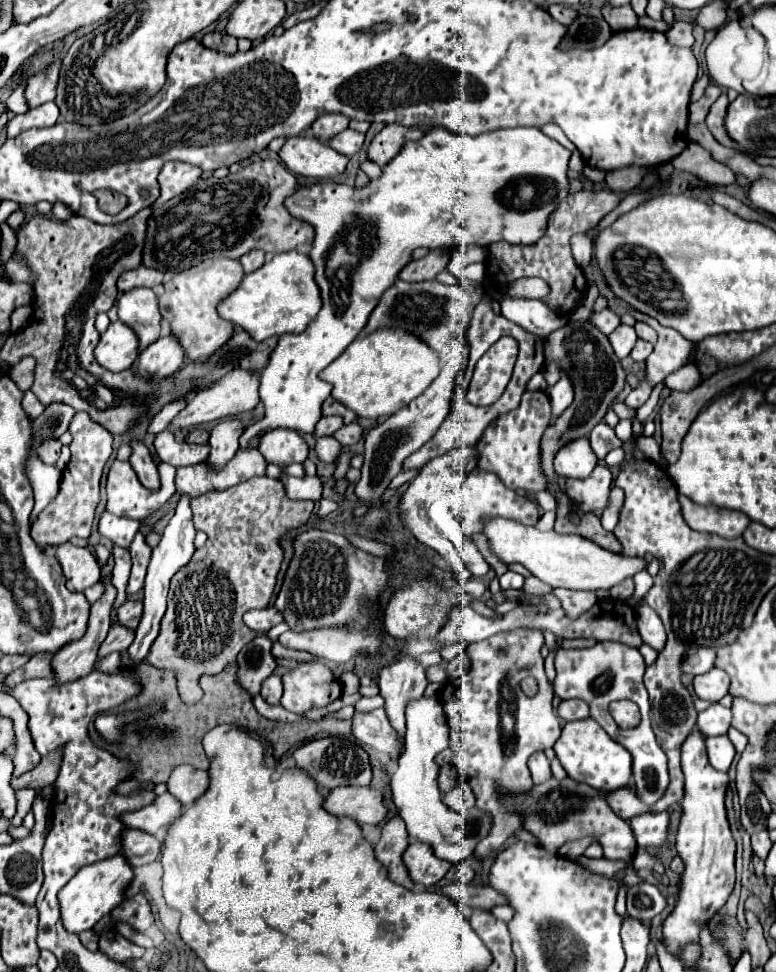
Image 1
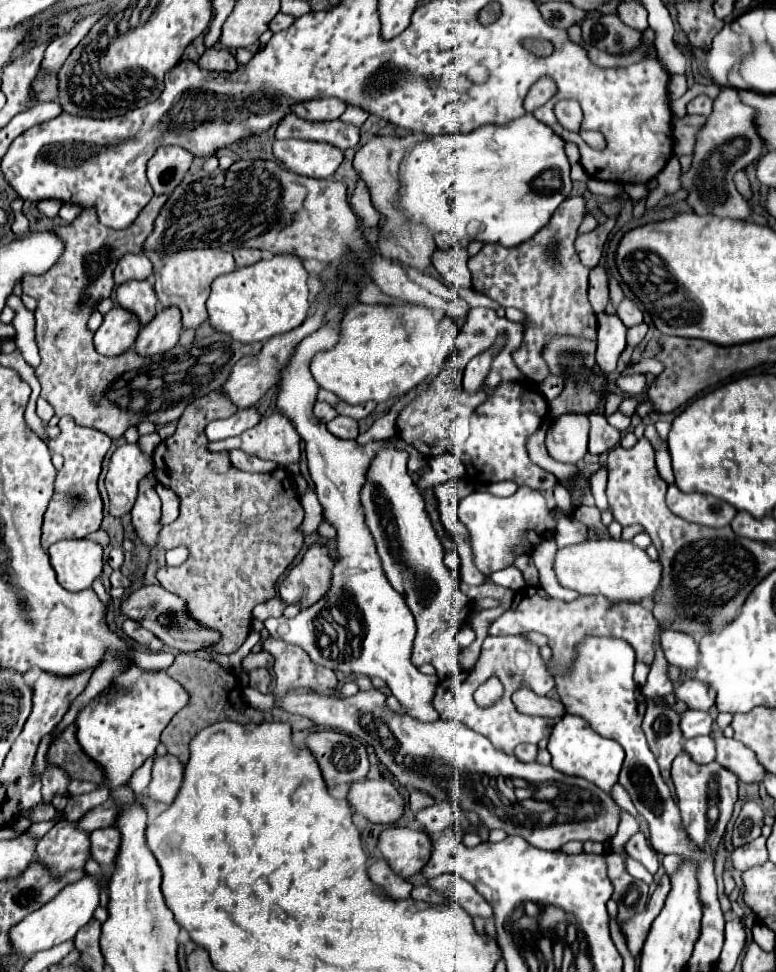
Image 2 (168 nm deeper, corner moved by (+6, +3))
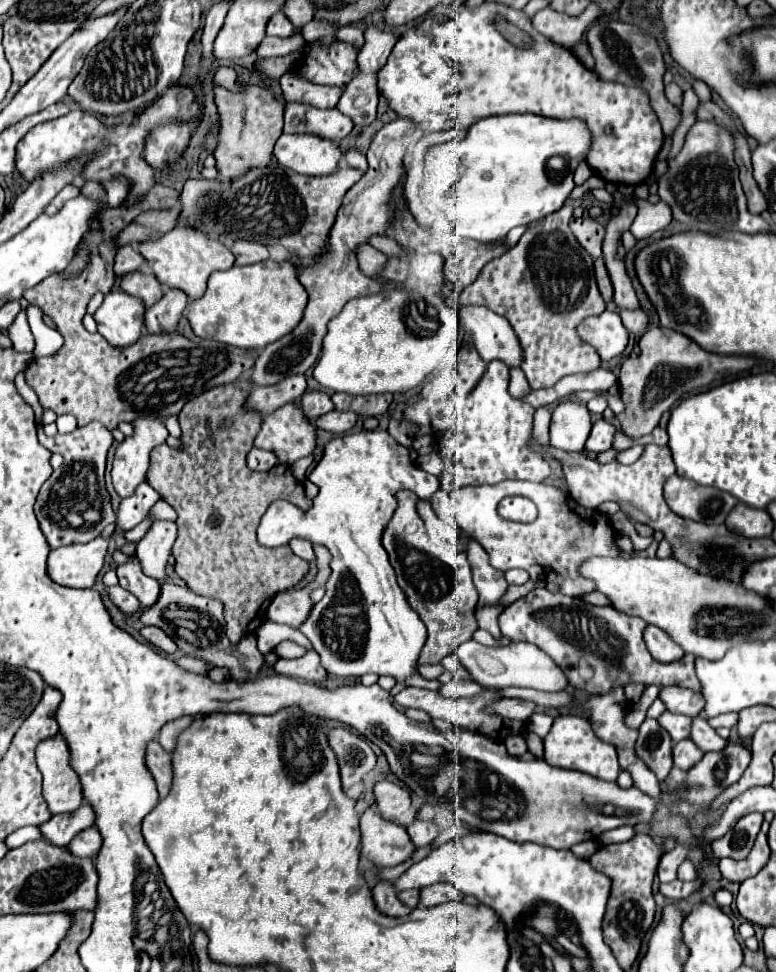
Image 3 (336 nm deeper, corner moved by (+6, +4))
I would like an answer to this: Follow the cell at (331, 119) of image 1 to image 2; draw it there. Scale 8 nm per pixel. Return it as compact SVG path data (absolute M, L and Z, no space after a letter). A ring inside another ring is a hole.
M317 98L311 102L295 104L291 112L309 122L325 122L325 120L337 120L345 112L345 108L347 106L337 98Z

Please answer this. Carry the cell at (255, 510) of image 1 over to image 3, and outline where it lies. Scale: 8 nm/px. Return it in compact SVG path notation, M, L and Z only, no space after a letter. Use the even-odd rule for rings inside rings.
M247 377L237 379L235 383L213 387L191 401L181 409L181 439L185 447L181 451L171 449L169 445L159 445L151 451L151 465L147 471L147 483L167 501L179 515L177 519L177 541L173 543L171 555L175 557L175 573L187 583L187 587L205 597L215 597L225 605L227 637L231 643L237 643L243 635L253 633L265 621L267 607L261 607L267 599L271 601L275 593L295 587L307 573L309 563L297 557L291 547L267 549L257 543L259 519L265 515L267 507L277 499L287 499L301 509L311 507L311 499L305 495L301 481L295 481L291 467L277 465L269 473L251 471L245 465L247 453L253 449L253 439L261 429L263 415L259 411L247 409L247 397L253 391L253 383Z

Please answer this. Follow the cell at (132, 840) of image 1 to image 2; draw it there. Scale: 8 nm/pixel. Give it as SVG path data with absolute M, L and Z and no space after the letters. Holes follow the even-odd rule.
M101 828L91 832L91 854L103 868L113 868L121 846L121 832L111 828Z

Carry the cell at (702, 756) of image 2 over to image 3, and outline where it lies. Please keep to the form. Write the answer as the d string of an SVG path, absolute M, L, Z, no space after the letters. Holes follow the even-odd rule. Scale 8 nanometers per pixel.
M683 739L673 745L673 763L681 771L689 771L701 757L703 757L703 751L699 751L699 747L691 739Z

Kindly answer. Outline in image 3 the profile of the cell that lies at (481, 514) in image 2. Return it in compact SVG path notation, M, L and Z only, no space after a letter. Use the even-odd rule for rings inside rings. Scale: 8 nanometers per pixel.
M503 481L497 485L463 487L453 493L457 501L455 519L461 531L473 537L491 557L495 569L525 569L533 583L545 589L565 595L587 595L595 591L591 579L581 577L579 565L589 557L619 557L621 549L615 543L615 529L607 515L595 509L583 509L567 491L561 491L549 483L527 483L527 481ZM507 495L525 495L539 507L539 517L533 523L513 523L497 515L497 503ZM555 573L553 581L547 581Z

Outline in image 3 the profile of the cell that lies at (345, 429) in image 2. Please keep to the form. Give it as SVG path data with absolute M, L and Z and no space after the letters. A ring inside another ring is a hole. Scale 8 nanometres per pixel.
M333 409L333 411L325 413L323 417L317 417L315 425L319 429L331 431L331 433L345 433L357 423L357 419L359 419L359 415L353 413L353 411L337 411L337 409Z

